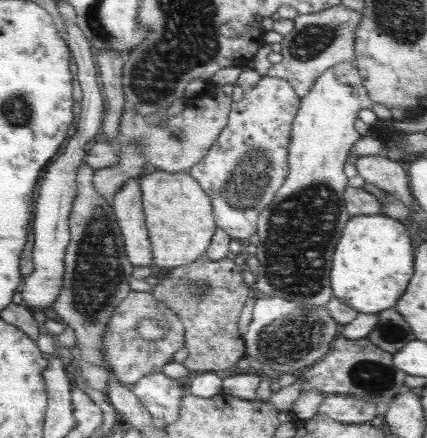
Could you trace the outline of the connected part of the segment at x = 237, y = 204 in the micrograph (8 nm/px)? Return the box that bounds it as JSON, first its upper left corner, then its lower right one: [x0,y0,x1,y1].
[190,77,300,243]

